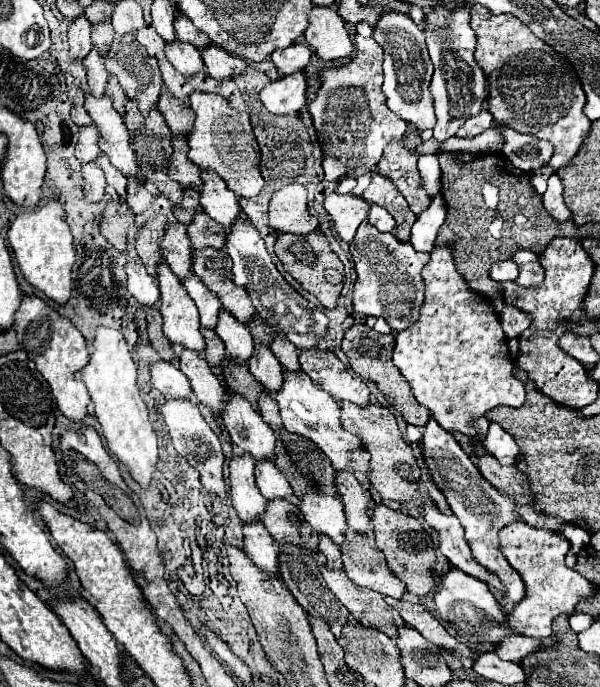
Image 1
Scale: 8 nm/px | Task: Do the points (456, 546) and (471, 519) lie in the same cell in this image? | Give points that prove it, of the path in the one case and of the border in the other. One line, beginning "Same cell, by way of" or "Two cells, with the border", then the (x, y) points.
Two cells, with the border (454, 514), (465, 529), (465, 540), (468, 543), (468, 547), (470, 547), (471, 556), (474, 558), (474, 561), (477, 561), (488, 571)

